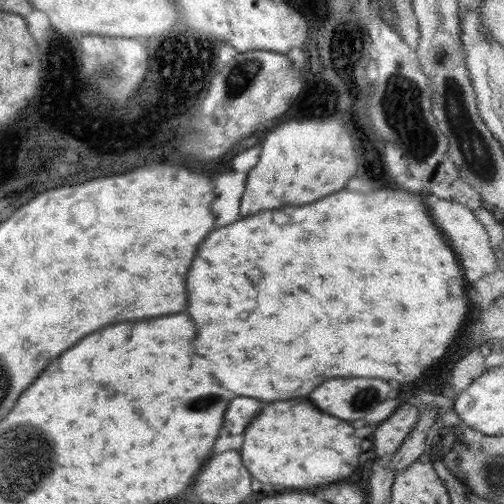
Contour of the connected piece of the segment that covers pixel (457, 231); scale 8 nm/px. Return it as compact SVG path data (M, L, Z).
M431 197L427 198L430 204L426 204L430 208L430 214L436 222L436 226L446 234L446 238L452 242L452 250L456 252L464 268L466 280L468 282L476 282L482 277L486 277L495 271L501 271L497 266L498 254L493 250L490 239L488 238L487 230L482 226L482 223L475 216L472 210L464 207L464 205L456 203L455 201L445 200L444 198Z

